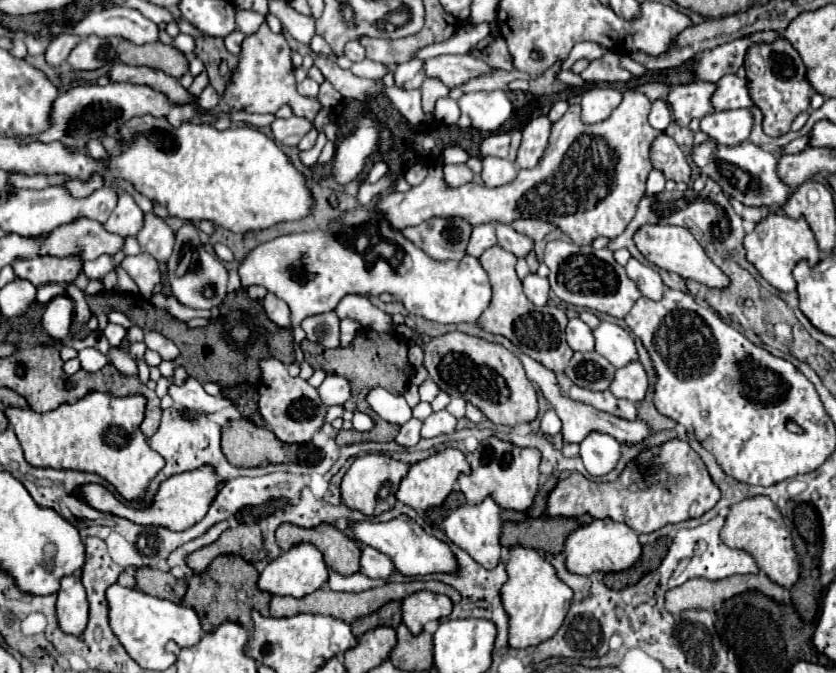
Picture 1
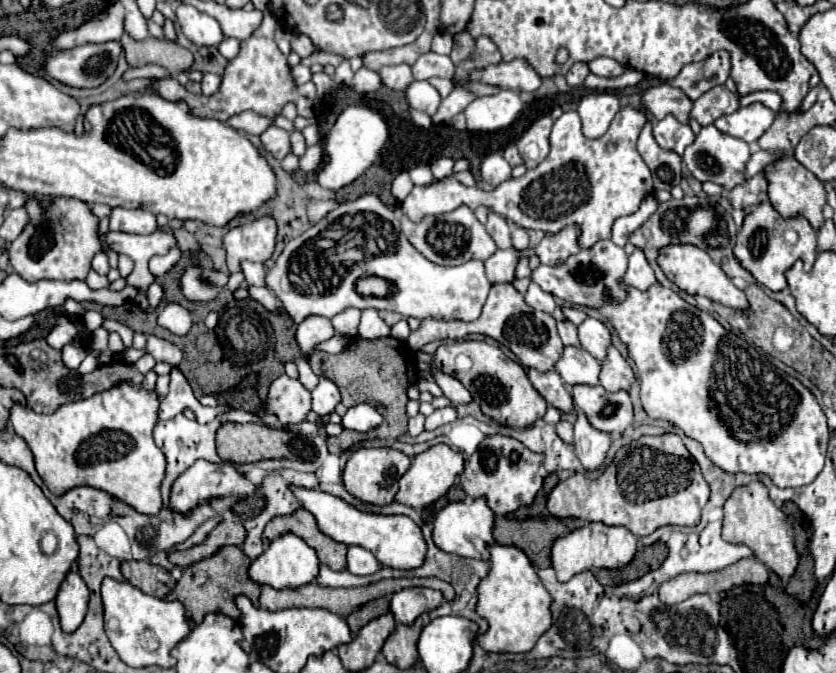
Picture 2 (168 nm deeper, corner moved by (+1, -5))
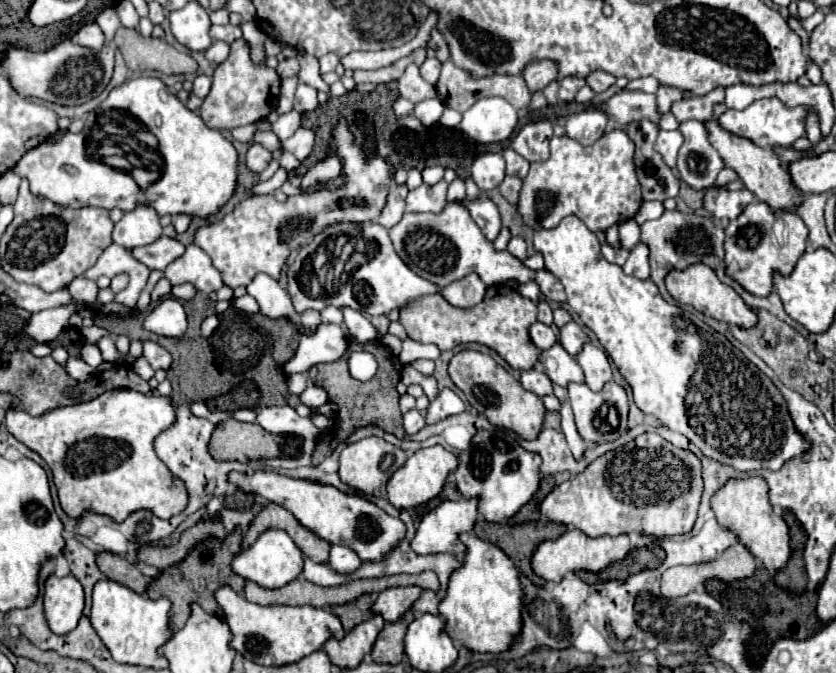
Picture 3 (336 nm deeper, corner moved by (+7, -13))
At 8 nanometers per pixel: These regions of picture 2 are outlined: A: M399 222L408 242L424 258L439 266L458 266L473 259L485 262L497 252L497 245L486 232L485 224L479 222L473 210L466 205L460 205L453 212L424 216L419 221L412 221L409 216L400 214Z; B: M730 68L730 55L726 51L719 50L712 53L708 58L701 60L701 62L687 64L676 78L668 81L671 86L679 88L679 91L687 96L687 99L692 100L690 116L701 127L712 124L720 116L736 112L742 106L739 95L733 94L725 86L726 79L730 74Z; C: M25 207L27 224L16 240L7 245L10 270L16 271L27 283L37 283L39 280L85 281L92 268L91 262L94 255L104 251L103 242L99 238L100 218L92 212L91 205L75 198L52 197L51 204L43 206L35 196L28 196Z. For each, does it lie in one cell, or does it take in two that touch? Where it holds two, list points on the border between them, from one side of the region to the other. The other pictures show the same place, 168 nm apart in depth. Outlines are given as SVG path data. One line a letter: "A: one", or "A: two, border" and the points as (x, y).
A: one
B: two, border (724, 85), (714, 86), (692, 101)
C: one

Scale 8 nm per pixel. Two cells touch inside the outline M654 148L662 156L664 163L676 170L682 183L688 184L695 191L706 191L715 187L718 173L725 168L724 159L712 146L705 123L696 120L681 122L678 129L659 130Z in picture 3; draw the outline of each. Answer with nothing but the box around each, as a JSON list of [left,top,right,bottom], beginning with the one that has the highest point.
[[676,120,725,191],[654,130,683,170]]

